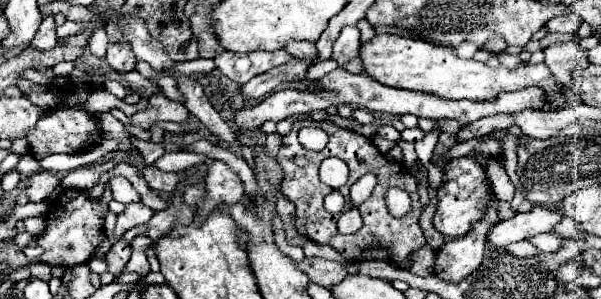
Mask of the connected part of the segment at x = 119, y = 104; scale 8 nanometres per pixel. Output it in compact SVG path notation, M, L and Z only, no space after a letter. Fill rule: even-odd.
M91 93L91 97L87 99L87 103L83 105L89 113L105 113L105 111L111 111L111 109L121 109L123 113L127 115L133 115L141 109L145 109L145 103L147 103L147 97L143 97L137 105L127 105L125 101L119 101L115 99L113 95L105 95L105 93Z

